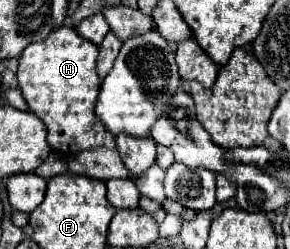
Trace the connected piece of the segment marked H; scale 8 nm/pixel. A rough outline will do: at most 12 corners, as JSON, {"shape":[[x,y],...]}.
{"shape":[[62,26],[18,58],[56,152],[114,148],[94,112],[98,46]]}

